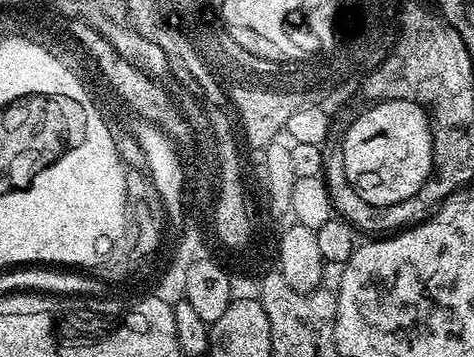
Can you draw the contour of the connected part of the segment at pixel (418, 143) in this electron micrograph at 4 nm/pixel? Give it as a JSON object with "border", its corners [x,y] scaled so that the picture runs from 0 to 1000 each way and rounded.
{"border":[[[812,277],[783,291],[778,311],[768,311],[726,367],[715,392],[713,443],[726,465],[726,493],[736,518],[772,563],[791,580],[833,583],[848,563],[869,557],[882,529],[911,487],[911,361],[901,317],[878,289],[861,277]]]}

